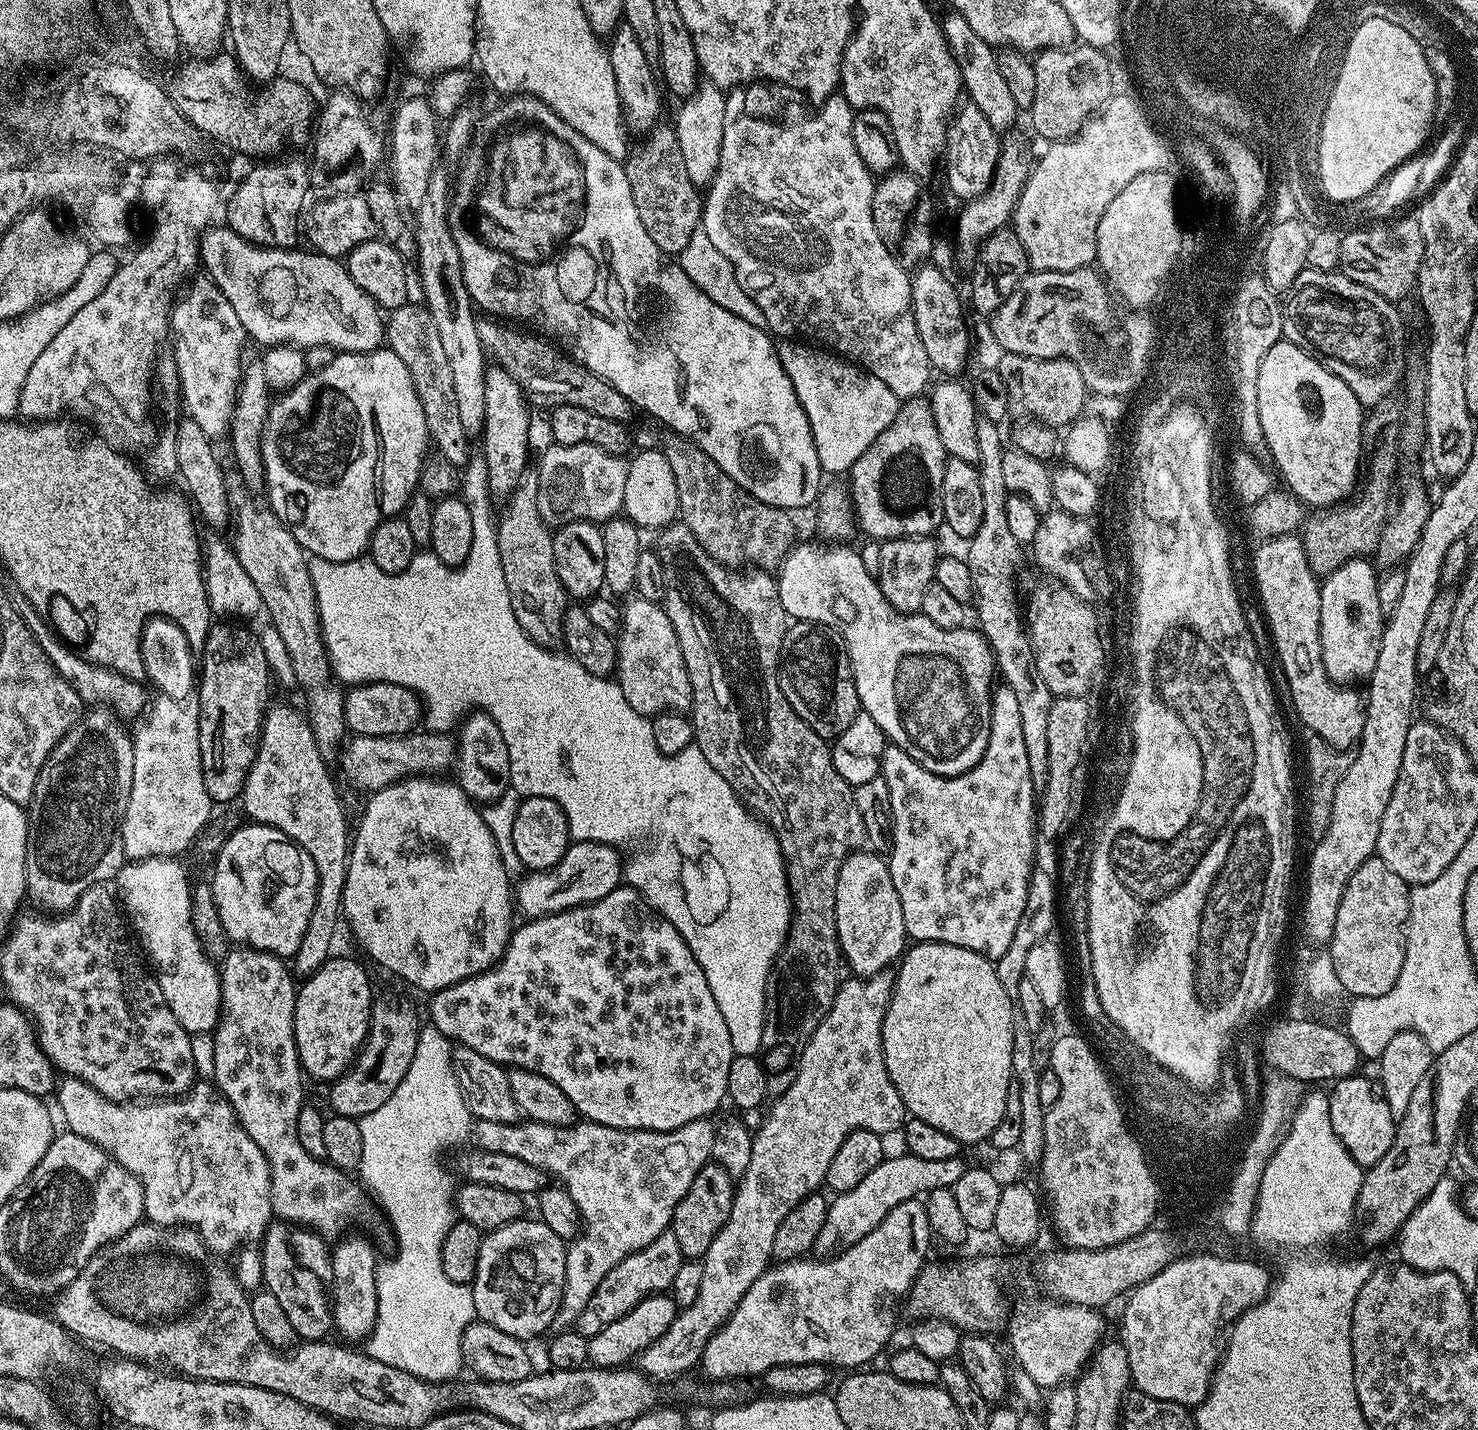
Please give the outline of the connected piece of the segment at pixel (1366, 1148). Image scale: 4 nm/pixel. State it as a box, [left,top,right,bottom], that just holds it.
[1328,1074,1397,1166]

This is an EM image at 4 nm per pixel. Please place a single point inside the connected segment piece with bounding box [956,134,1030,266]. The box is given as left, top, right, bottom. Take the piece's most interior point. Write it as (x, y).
(981, 216)

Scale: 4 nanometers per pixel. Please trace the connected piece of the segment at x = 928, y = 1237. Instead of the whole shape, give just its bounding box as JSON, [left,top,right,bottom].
[699,1198,932,1382]

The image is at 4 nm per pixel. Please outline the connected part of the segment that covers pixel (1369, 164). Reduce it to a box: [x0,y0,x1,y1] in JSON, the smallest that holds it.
[1324,17,1437,194]

